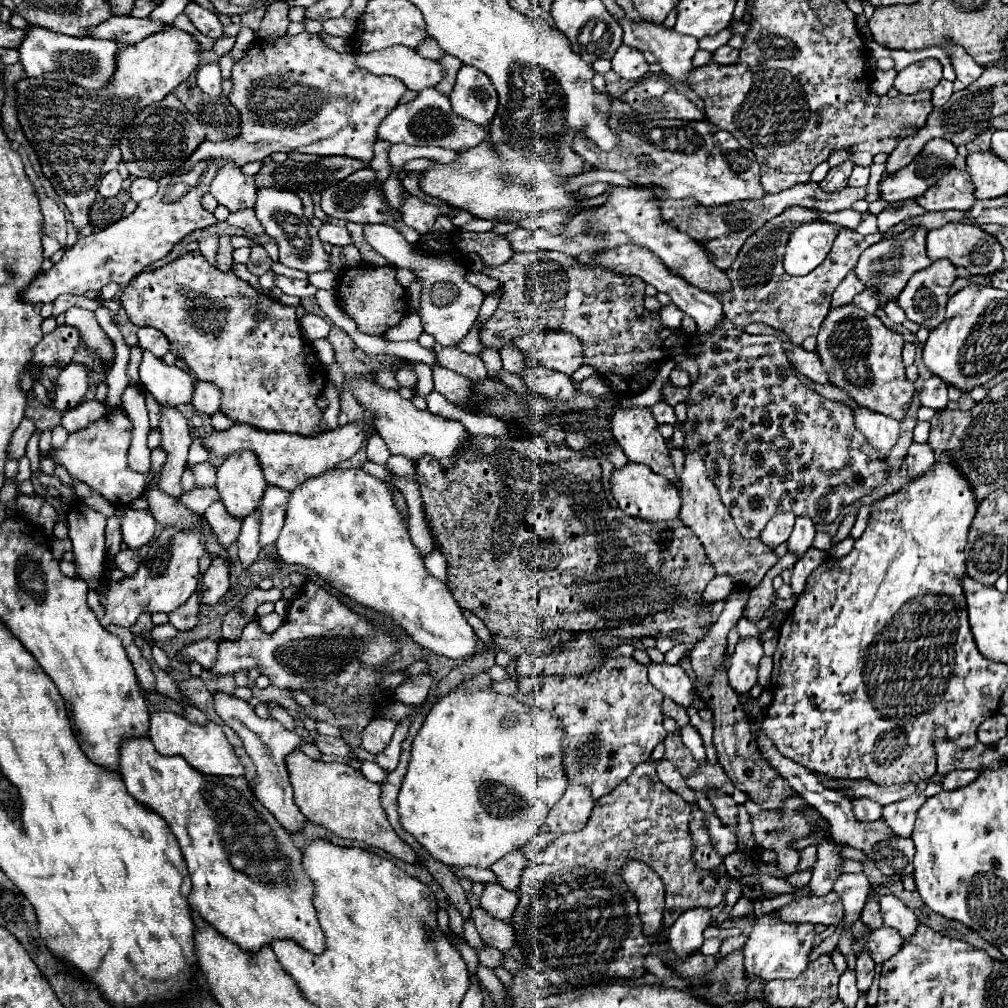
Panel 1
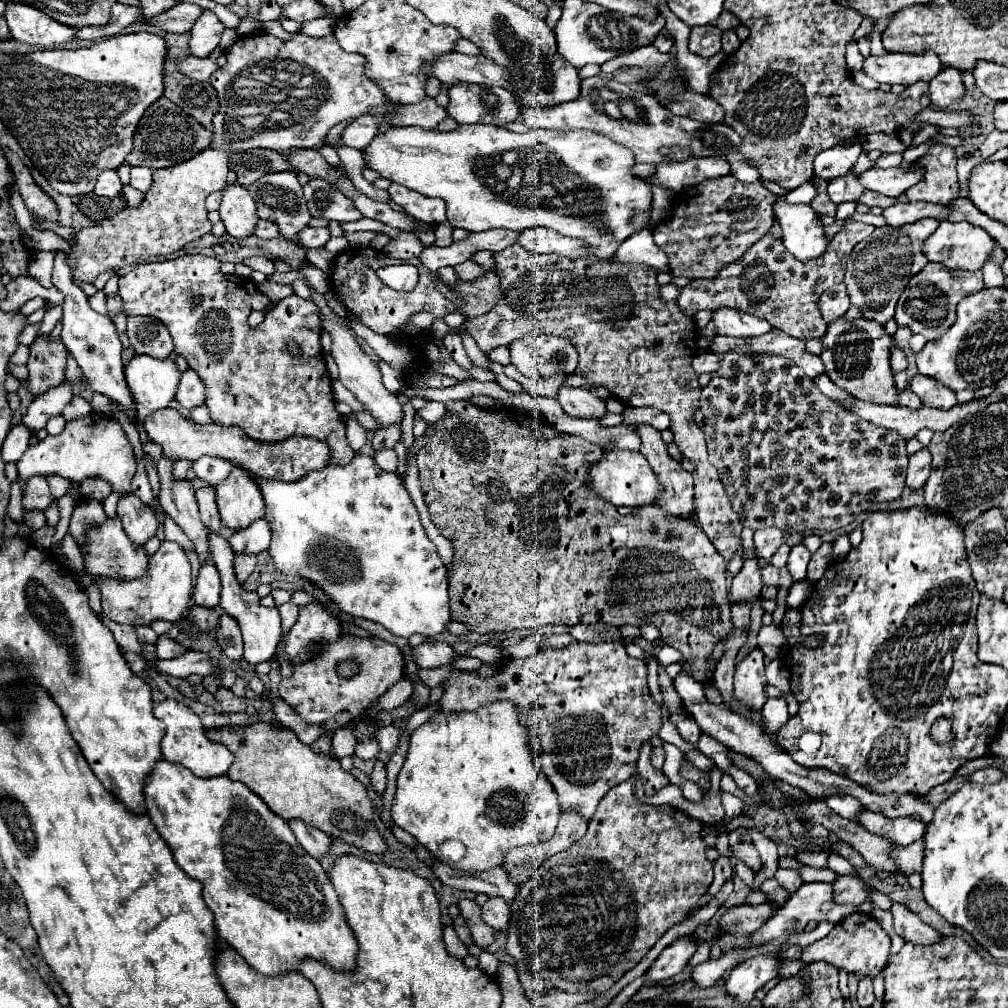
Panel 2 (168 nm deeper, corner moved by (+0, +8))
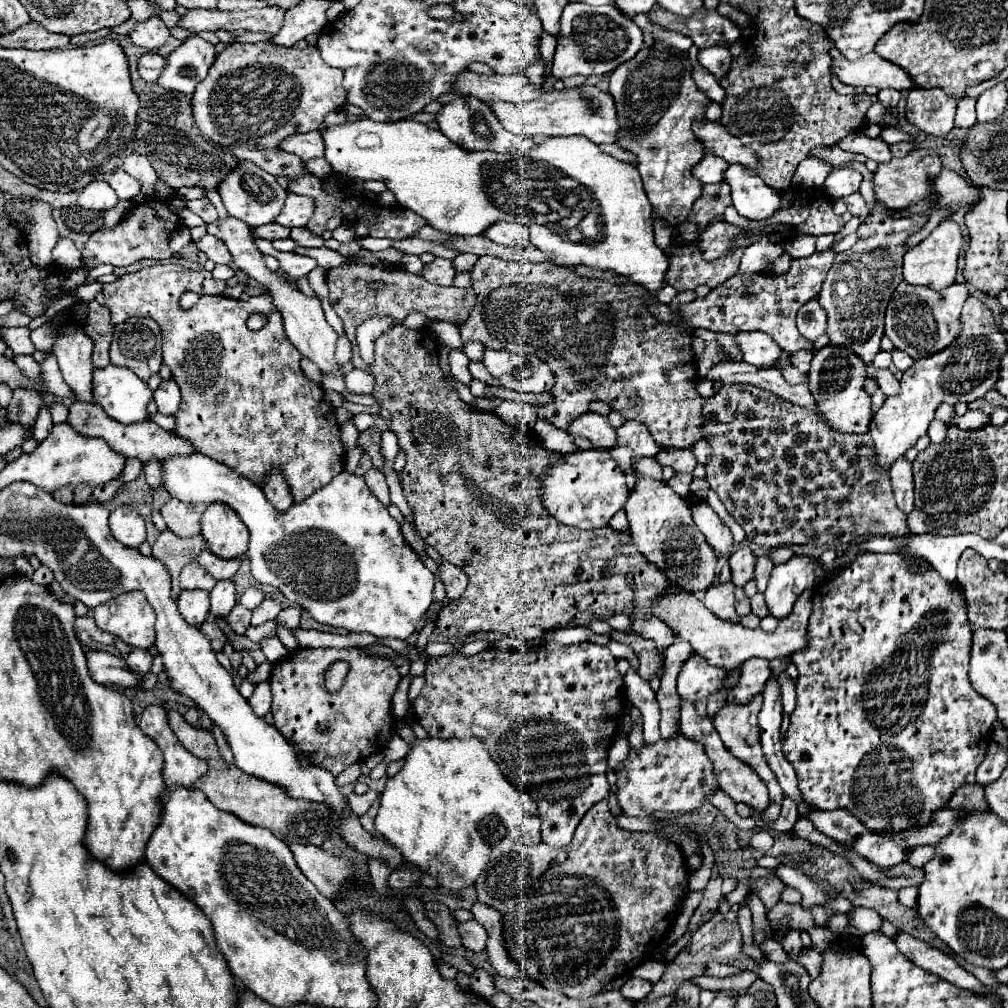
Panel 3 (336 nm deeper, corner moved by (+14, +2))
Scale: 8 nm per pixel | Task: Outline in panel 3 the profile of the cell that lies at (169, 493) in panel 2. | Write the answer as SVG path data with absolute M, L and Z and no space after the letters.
M191 560L189 566L183 568L179 582L181 582L181 588L183 588L183 590L207 590L207 592L211 592L213 586L215 586L215 578L209 576L209 574L197 564L197 560Z

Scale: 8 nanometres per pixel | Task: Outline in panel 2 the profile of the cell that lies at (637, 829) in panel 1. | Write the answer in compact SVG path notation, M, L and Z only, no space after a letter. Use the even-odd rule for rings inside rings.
M631 776L627 782L621 782L619 786L613 786L605 796L603 802L599 802L591 822L589 822L589 830L585 832L585 836L575 842L575 846L547 858L547 862L543 864L541 872L537 878L531 878L527 882L523 882L523 886L519 888L519 894L515 896L515 900L511 902L511 920L509 920L509 938L507 938L507 952L517 960L523 962L527 966L527 970L531 970L533 974L539 974L549 986L559 988L563 992L595 992L595 994L603 994L607 992L627 970L631 970L633 966L637 966L647 952L655 946L655 942L677 922L681 922L685 918L685 914L697 904L697 900L707 892L707 888L713 882L713 864L707 860L705 856L705 840L701 838L701 830L703 824L699 820L693 820L691 816L687 816L685 812L673 808L673 806L647 806L647 804L639 804L637 796L635 796L635 776ZM599 862L607 862L609 868L599 868ZM615 868L615 870L613 870Z

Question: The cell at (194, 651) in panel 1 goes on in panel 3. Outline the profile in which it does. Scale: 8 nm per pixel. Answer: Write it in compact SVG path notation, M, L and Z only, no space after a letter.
M135 648L129 656L127 656L127 666L131 672L137 672L137 674L147 674L151 670L151 660L153 656L147 652L147 650L139 650Z

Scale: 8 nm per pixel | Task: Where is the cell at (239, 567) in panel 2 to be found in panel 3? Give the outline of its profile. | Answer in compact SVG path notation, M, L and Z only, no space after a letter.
M219 580L211 592L211 616L213 618L227 618L235 606L235 584L231 580Z

